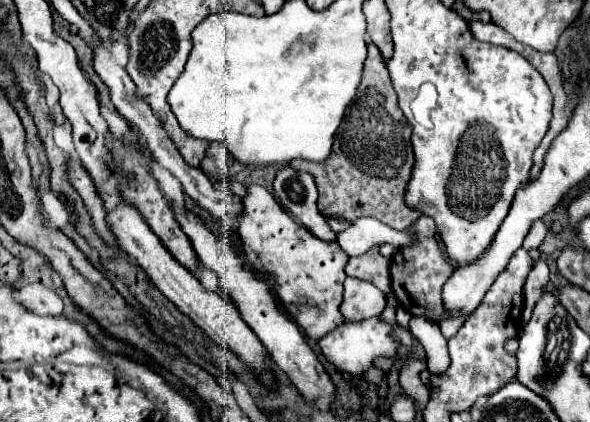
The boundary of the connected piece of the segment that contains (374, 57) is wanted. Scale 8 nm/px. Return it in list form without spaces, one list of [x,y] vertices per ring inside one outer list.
[[[370,43],[356,99],[348,105],[342,125],[336,131],[332,155],[324,163],[294,159],[290,165],[296,171],[308,171],[316,177],[320,193],[318,209],[324,217],[342,215],[348,221],[376,217],[394,229],[408,229],[422,215],[404,203],[404,191],[414,167],[410,135],[412,127],[398,107],[388,69],[380,59],[380,51]]]

